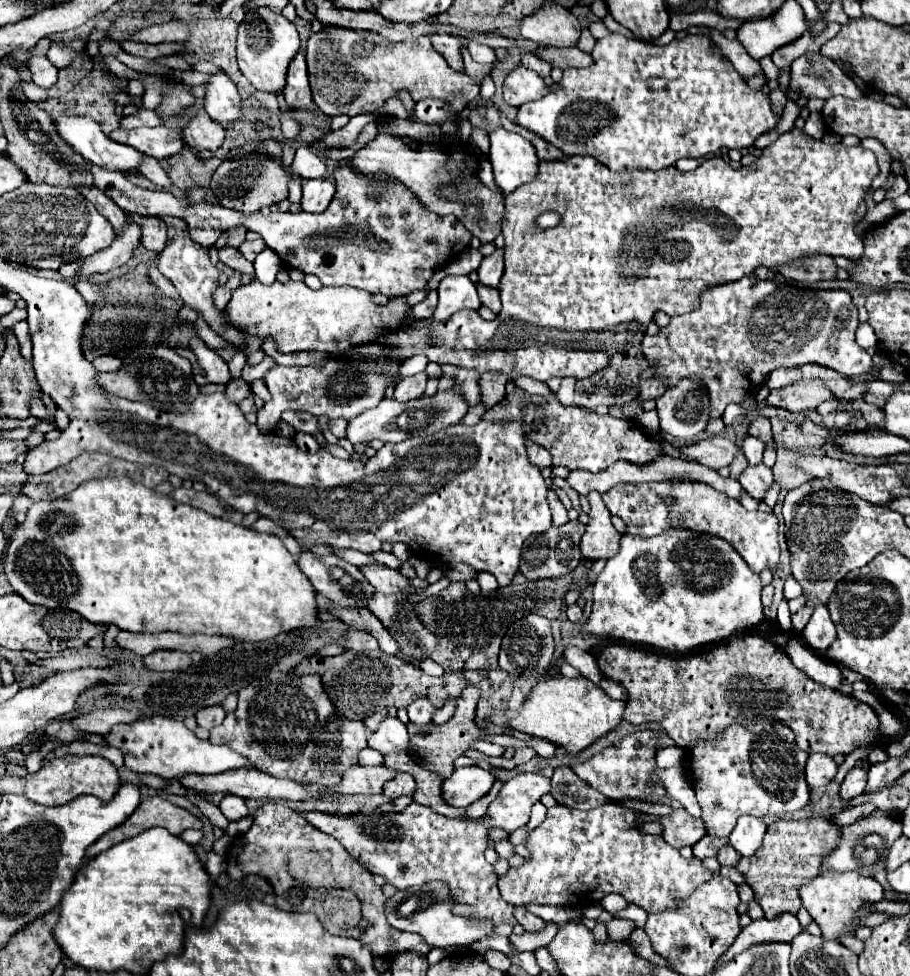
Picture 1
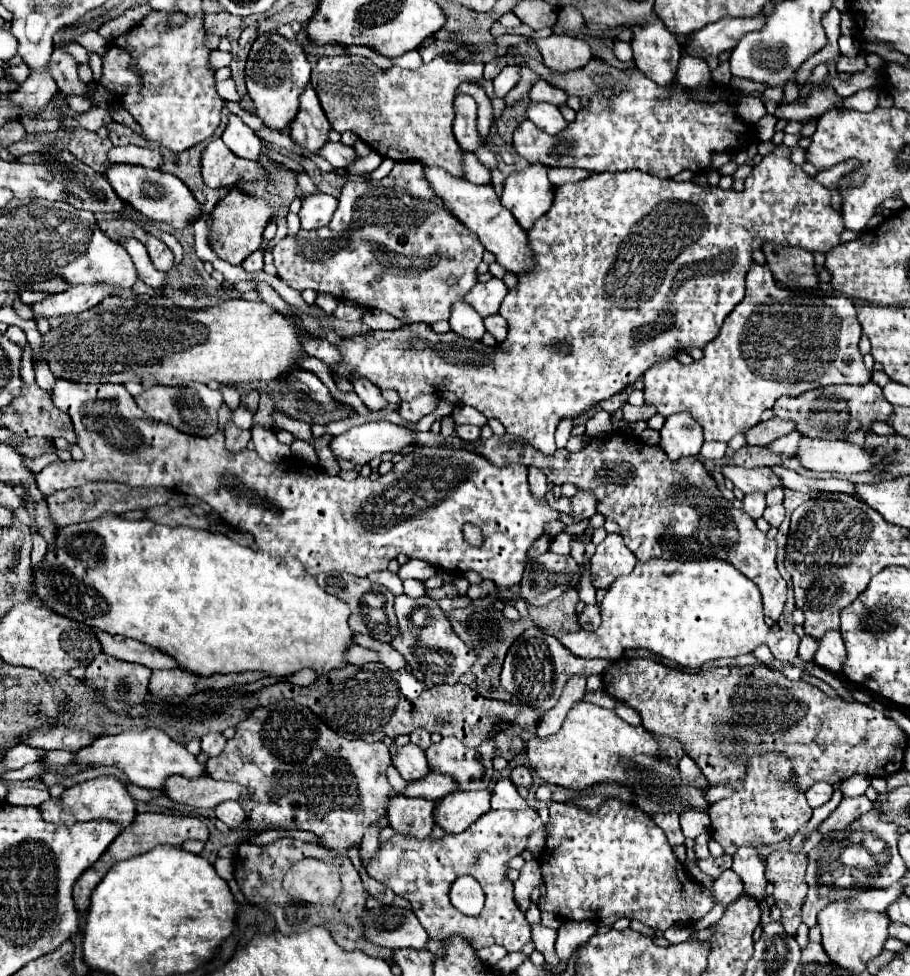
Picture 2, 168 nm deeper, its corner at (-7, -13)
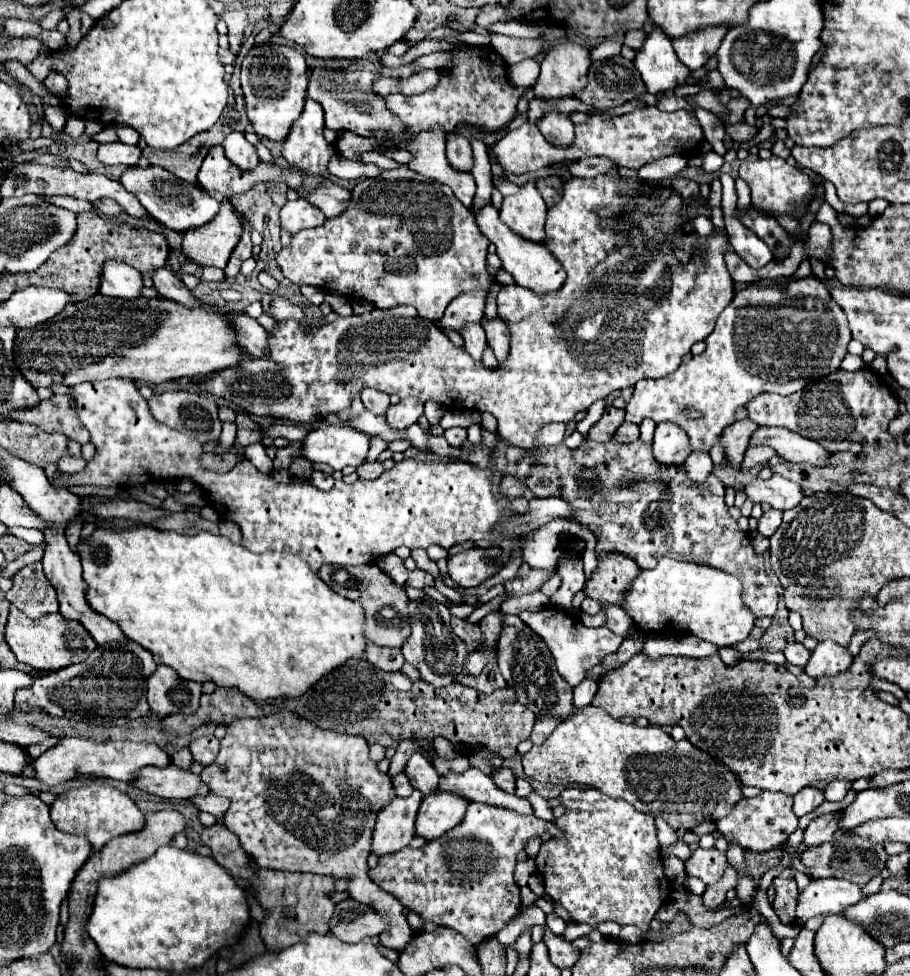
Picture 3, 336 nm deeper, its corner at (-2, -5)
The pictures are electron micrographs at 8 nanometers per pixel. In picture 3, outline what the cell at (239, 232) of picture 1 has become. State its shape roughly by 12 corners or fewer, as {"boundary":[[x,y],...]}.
{"boundary":[[232,202],[214,222],[184,234],[182,252],[198,266],[224,268],[242,234]]}

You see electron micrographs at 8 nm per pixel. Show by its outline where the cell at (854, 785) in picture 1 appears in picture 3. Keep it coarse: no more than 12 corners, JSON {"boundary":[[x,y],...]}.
{"boundary":[[834,812],[818,816],[804,830],[806,848],[828,842],[838,830]]}

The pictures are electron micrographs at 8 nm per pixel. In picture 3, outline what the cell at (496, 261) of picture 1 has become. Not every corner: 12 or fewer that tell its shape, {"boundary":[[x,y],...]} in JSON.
{"boundary":[[484,292],[462,294],[438,320],[440,330],[462,332],[480,324]]}

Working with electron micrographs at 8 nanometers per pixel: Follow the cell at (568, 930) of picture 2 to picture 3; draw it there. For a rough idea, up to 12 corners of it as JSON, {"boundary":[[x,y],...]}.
{"boundary":[[556,912],[546,914],[546,926],[564,934],[566,922]]}

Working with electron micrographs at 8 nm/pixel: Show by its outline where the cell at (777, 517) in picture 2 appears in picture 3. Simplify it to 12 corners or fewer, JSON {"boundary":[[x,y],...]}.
{"boundary":[[778,510],[764,512],[756,532],[770,538],[782,524]]}

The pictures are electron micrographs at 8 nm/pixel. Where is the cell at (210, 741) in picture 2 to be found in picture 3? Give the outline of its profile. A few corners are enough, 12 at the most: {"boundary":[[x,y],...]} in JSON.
{"boundary":[[202,736],[190,744],[194,762],[210,766],[218,756],[218,738]]}

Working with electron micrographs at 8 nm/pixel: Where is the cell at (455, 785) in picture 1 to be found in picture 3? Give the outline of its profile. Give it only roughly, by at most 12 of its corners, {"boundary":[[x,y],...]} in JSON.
{"boundary":[[436,792],[418,808],[416,836],[434,840],[462,822],[466,798]]}

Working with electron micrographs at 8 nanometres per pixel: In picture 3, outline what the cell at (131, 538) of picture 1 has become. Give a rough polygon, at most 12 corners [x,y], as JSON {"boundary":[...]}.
{"boundary":[[98,528],[88,604],[184,680],[300,698],[364,610],[300,558]]}

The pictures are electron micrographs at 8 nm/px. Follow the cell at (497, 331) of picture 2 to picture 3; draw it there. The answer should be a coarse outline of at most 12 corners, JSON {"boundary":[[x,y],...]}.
{"boundary":[[500,318],[482,320],[498,362],[510,348],[510,330]]}

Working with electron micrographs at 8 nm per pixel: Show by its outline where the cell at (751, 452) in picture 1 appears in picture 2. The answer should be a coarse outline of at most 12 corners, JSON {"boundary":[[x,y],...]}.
{"boundary":[[753,492],[743,498],[743,510],[759,520],[765,510],[763,492]]}

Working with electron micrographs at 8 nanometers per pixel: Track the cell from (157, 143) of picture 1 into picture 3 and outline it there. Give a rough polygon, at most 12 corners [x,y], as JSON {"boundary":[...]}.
{"boundary":[[100,144],[98,160],[108,166],[136,166],[138,146]]}

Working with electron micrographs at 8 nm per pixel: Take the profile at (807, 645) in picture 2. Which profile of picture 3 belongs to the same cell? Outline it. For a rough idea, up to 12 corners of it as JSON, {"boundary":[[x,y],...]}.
{"boundary":[[788,642],[784,656],[804,668],[810,652],[800,642]]}

